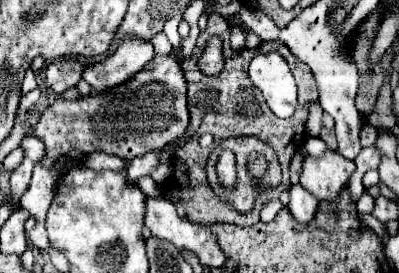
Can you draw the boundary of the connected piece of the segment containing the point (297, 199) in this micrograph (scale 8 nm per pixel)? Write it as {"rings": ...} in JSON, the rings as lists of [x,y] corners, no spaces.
{"rings":[[[301,184],[291,186],[289,194],[291,194],[291,212],[293,212],[293,216],[297,220],[301,220],[303,224],[307,224],[315,216],[315,208],[317,208],[319,200],[315,200],[315,196],[311,196],[311,192],[307,192]]]}

